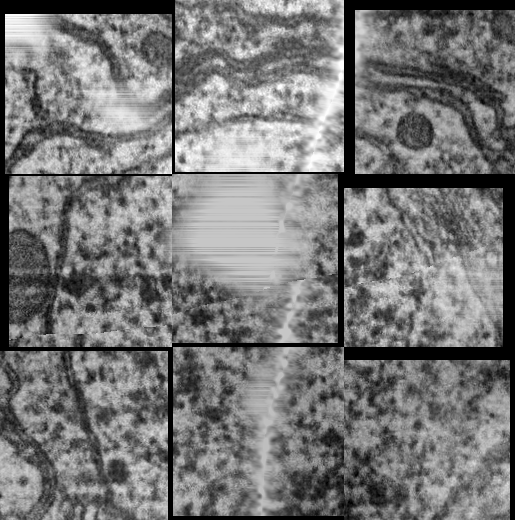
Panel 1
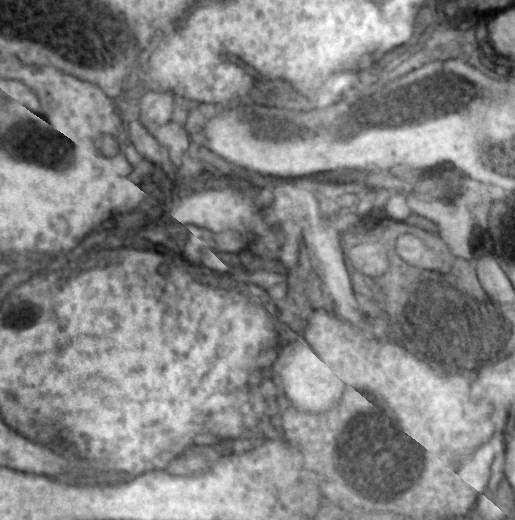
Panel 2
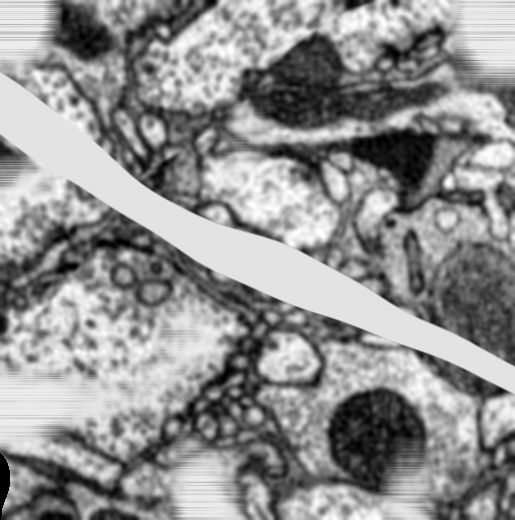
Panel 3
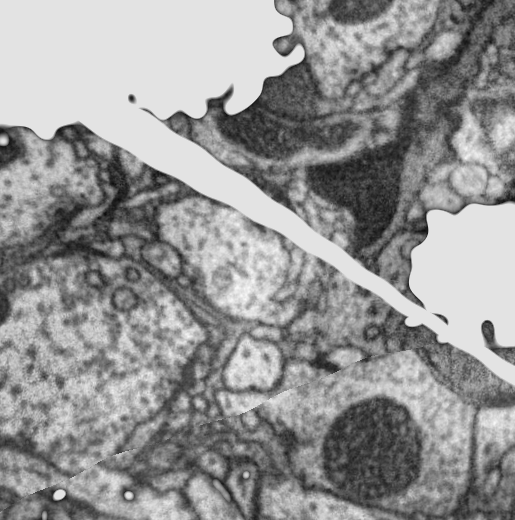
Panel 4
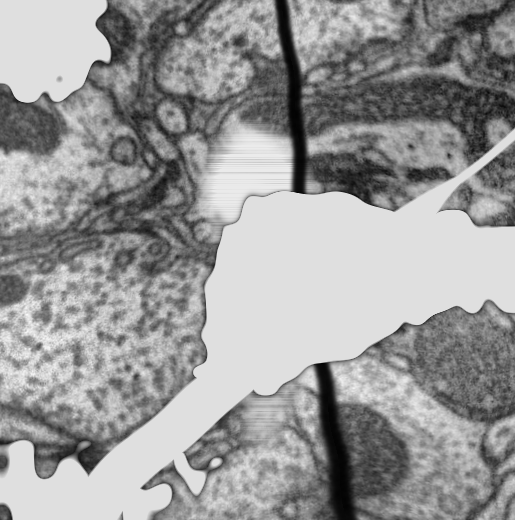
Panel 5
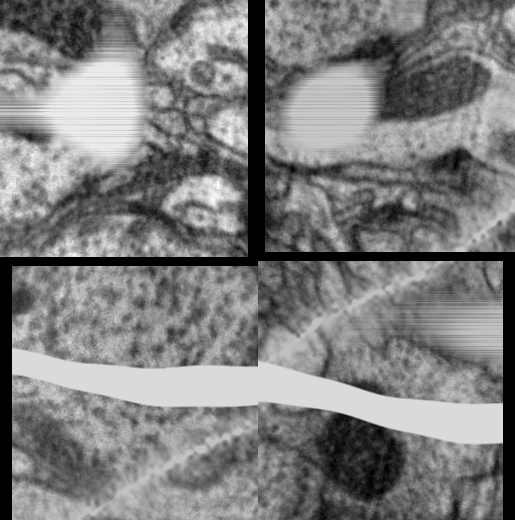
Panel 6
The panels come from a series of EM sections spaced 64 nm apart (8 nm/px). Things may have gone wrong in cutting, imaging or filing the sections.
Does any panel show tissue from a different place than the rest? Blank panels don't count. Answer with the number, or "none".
1

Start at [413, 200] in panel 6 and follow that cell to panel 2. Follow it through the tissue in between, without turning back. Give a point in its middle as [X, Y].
[396, 208]

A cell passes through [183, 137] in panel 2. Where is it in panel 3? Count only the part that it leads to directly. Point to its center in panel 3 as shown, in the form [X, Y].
[271, 192]

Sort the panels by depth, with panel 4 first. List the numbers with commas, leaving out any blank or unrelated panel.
4, 3, 5, 2, 6

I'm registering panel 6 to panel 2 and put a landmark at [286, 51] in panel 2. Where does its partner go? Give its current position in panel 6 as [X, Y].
[301, 39]

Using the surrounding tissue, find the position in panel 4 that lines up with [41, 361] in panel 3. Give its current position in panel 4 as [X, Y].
[12, 376]

